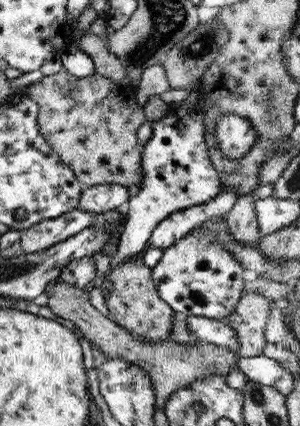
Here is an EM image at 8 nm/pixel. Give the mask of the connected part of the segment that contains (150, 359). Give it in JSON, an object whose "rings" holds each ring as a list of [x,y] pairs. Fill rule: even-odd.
{"rings":[[[57,278],[47,287],[47,307],[63,319],[72,322],[94,347],[105,357],[121,358],[129,364],[141,367],[151,377],[155,387],[157,403],[163,405],[171,393],[183,389],[197,379],[205,379],[209,375],[227,375],[231,367],[240,359],[238,352],[215,344],[197,343],[181,344],[171,339],[165,342],[149,343],[145,339],[133,337],[125,327],[118,325],[113,319],[101,314],[89,300],[89,293],[84,288],[78,288]]]}

